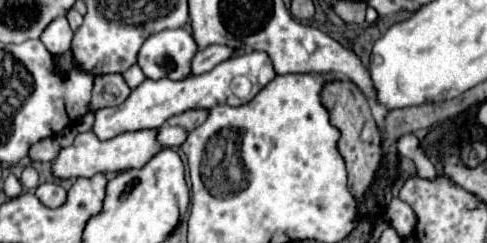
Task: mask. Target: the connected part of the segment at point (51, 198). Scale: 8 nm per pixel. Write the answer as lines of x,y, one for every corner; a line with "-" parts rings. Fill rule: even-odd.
41,184
37,190
35,190
35,196
49,208
59,208
65,204
67,200
67,192
63,190
63,186
59,184

